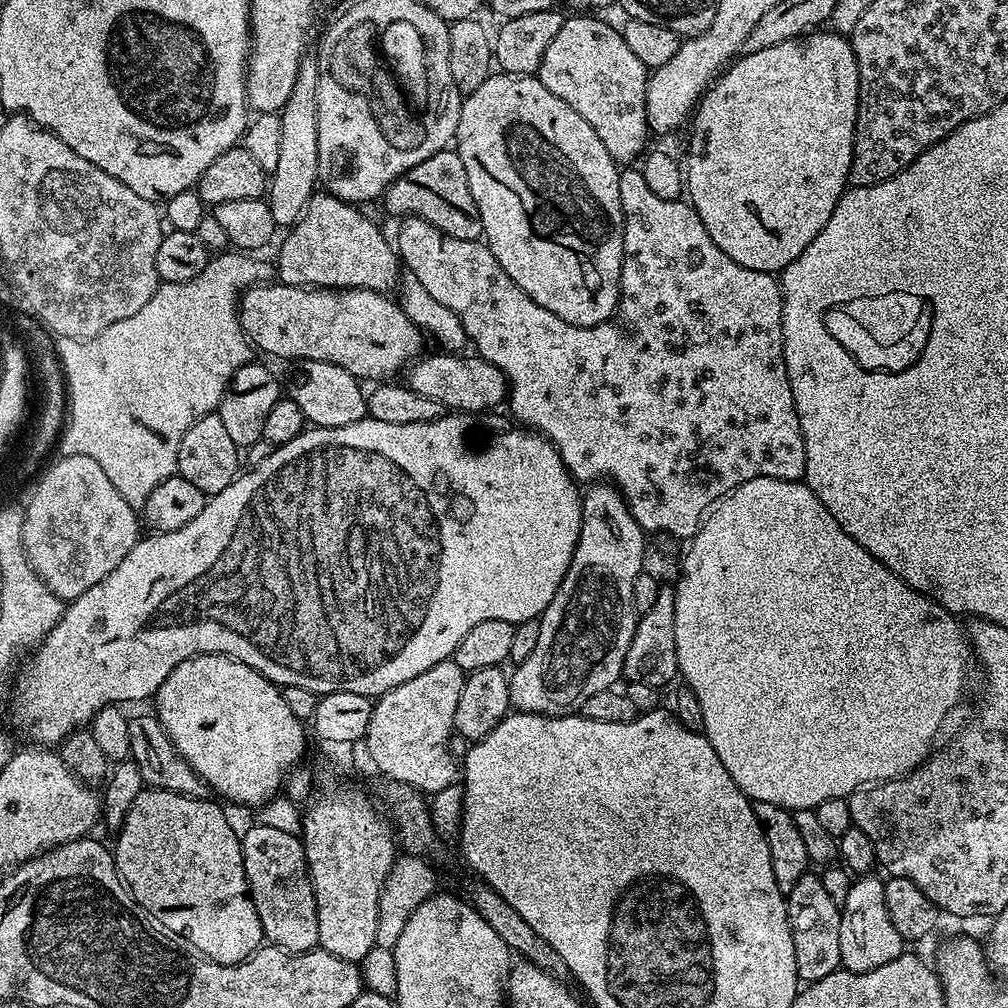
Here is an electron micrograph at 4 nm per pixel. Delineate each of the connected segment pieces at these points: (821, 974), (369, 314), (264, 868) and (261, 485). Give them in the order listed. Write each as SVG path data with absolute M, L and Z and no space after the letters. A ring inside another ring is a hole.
M805 874L786 894L788 921L794 938L794 958L801 981L811 982L826 978L826 974L841 967L838 930L840 929L840 905L835 904L822 887L819 875Z
M264 282L246 289L240 297L240 325L253 349L261 348L268 356L289 362L334 362L334 366L342 366L342 370L364 382L380 382L395 377L395 372L403 373L422 352L421 330L406 318L399 303L391 295L365 288L296 288L293 284Z
M253 823L253 828L242 832L240 849L248 879L248 893L260 915L265 941L271 947L282 948L285 952L311 952L320 943L318 938L318 906L309 867L304 853L304 841L299 835L286 833L276 827Z
M449 411L437 420L405 422L402 426L365 418L337 428L308 426L298 438L275 445L264 461L249 467L249 472L241 471L226 490L207 497L198 518L173 532L148 534L137 540L134 550L130 550L98 586L90 586L86 594L65 607L64 617L36 645L17 673L13 722L33 745L58 746L71 732L91 725L98 710L131 699L151 701L178 662L206 654L234 658L258 670L277 686L289 684L306 686L306 690L317 694L349 692L379 698L394 686L418 678L422 670L430 670L430 666L449 659L458 642L462 642L478 622L497 620L518 625L539 618L546 606L550 606L570 566L582 526L582 492L551 440L517 426L507 415L496 415L500 414Z

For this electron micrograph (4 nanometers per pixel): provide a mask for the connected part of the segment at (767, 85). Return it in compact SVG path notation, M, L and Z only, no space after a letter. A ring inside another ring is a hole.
M812 30L803 36L795 36L792 40L766 46L766 50L741 55L701 96L691 117L692 137L688 140L688 164L686 160L686 196L698 218L702 218L702 226L706 226L710 238L714 238L718 250L734 258L738 266L773 274L783 272L786 266L790 266L790 262L794 262L794 258L798 258L798 254L802 254L802 250L806 250L806 246L810 246L810 242L814 242L814 238L818 238L818 234L822 234L822 226L830 222L834 206L838 206L842 194L849 187L848 175L850 162L854 158L854 134L860 101L858 62L847 35L835 30L824 31Z

